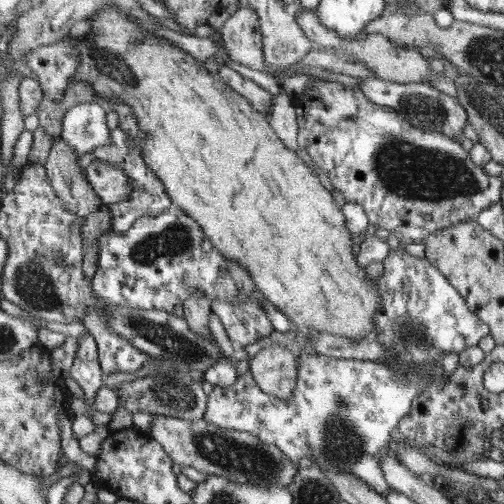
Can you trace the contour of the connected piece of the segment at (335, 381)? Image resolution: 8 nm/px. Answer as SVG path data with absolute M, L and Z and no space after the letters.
M303 351L299 356L296 356L296 361L298 361L298 382L296 382L296 386L294 386L294 390L292 390L292 398L290 398L290 400L280 400L278 396L272 396L271 393L264 393L259 385L255 383L253 377L249 375L249 373L245 373L244 375L238 375L234 384L230 386L214 385L208 389L207 406L203 414L203 419L206 420L208 424L216 425L220 428L252 433L252 435L260 438L262 444L268 443L280 447L280 449L284 451L284 455L286 455L290 461L294 461L298 466L300 466L301 458L310 458L313 464L317 464L319 467L327 465L328 468L334 469L334 471L352 473L356 475L356 477L362 479L366 484L370 485L376 492L380 494L386 493L389 485L387 484L386 474L383 470L383 461L380 460L380 457L392 453L388 450L390 440L392 440L390 432L397 426L400 420L408 416L408 414L411 414L412 403L415 402L416 394L420 394L420 388L422 388L428 380L428 367L424 368L424 370L416 370L422 378L408 380L406 376L410 374L410 372L406 372L404 376L400 376L398 370L394 370L394 363L383 364L382 362L370 360L338 359L336 357L318 354L310 356L310 354L304 354Z

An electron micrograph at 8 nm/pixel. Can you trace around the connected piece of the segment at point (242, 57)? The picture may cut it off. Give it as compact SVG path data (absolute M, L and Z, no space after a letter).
M250 6L239 7L220 29L228 57L242 66L262 71L263 33L260 30L260 16Z

